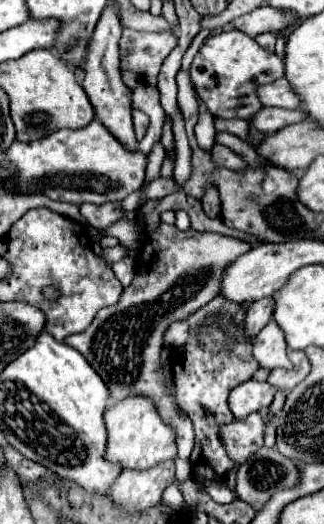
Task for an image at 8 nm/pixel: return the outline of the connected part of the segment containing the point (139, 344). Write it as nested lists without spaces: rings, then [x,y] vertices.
[[[160,223],[160,227],[148,237],[148,243],[144,241],[136,261],[134,281],[124,289],[120,301],[114,307],[98,311],[86,331],[64,339],[64,343],[78,349],[92,369],[102,377],[114,401],[122,401],[130,395],[154,399],[162,419],[166,419],[166,423],[170,423],[170,427],[176,431],[178,455],[174,457],[174,465],[178,481],[192,477],[188,461],[194,447],[194,429],[190,419],[178,413],[176,403],[168,393],[172,369],[160,363],[164,333],[170,323],[184,321],[188,315],[212,301],[220,287],[226,265],[246,253],[250,247],[252,245],[226,235],[198,233],[194,229],[182,233],[174,225]]]

